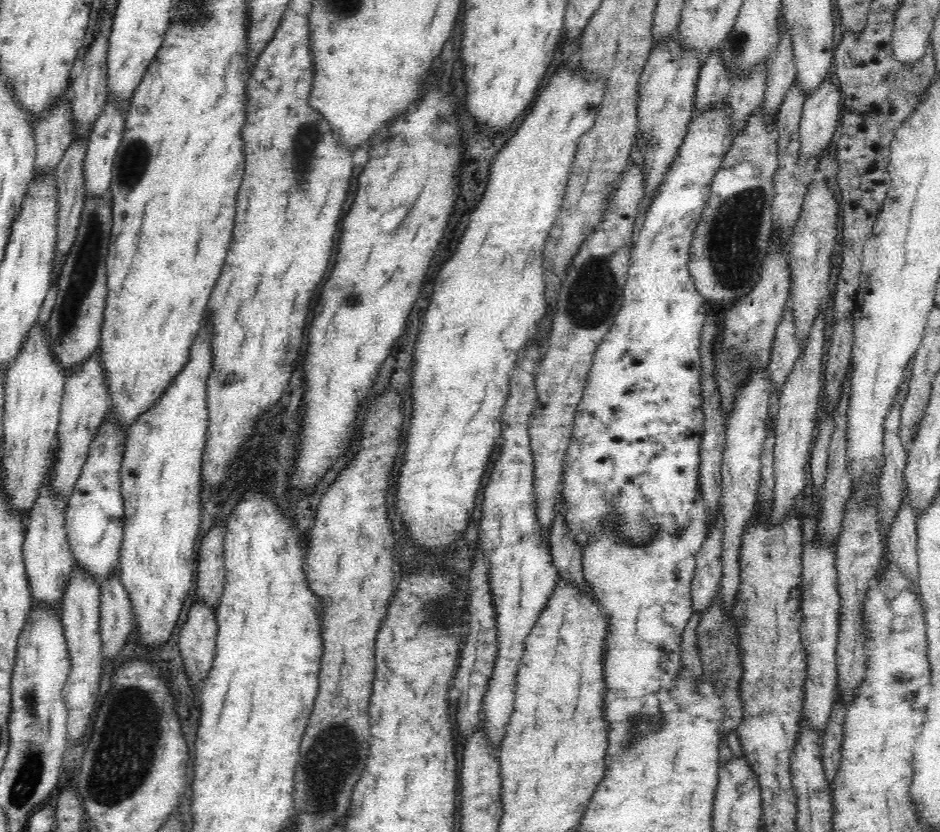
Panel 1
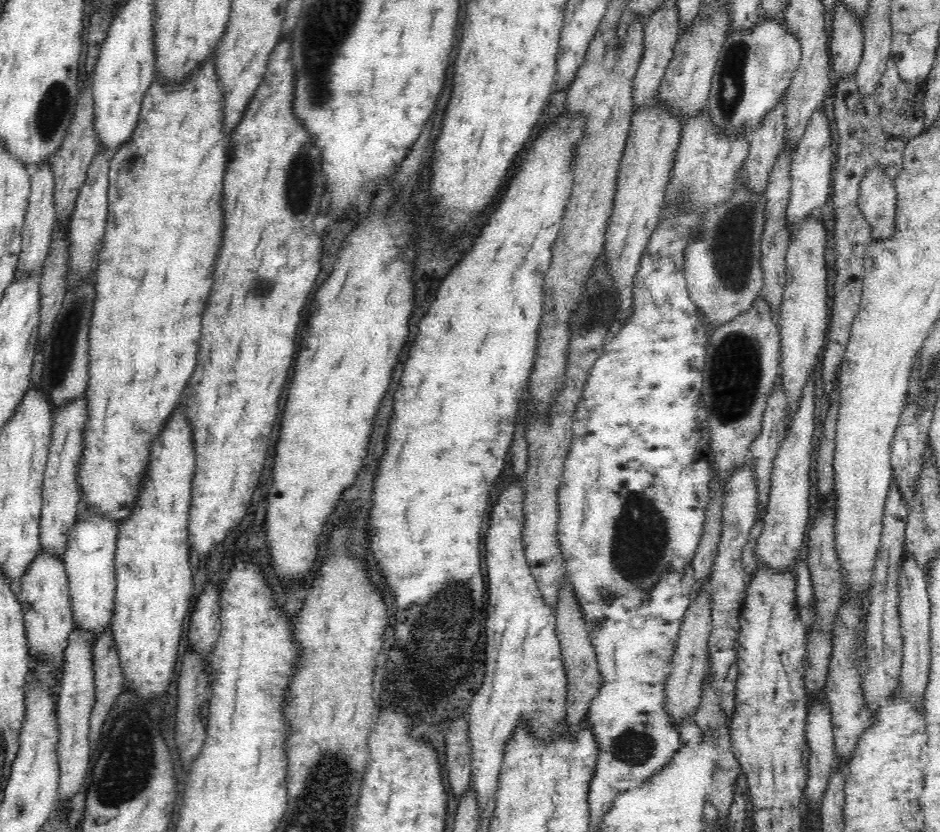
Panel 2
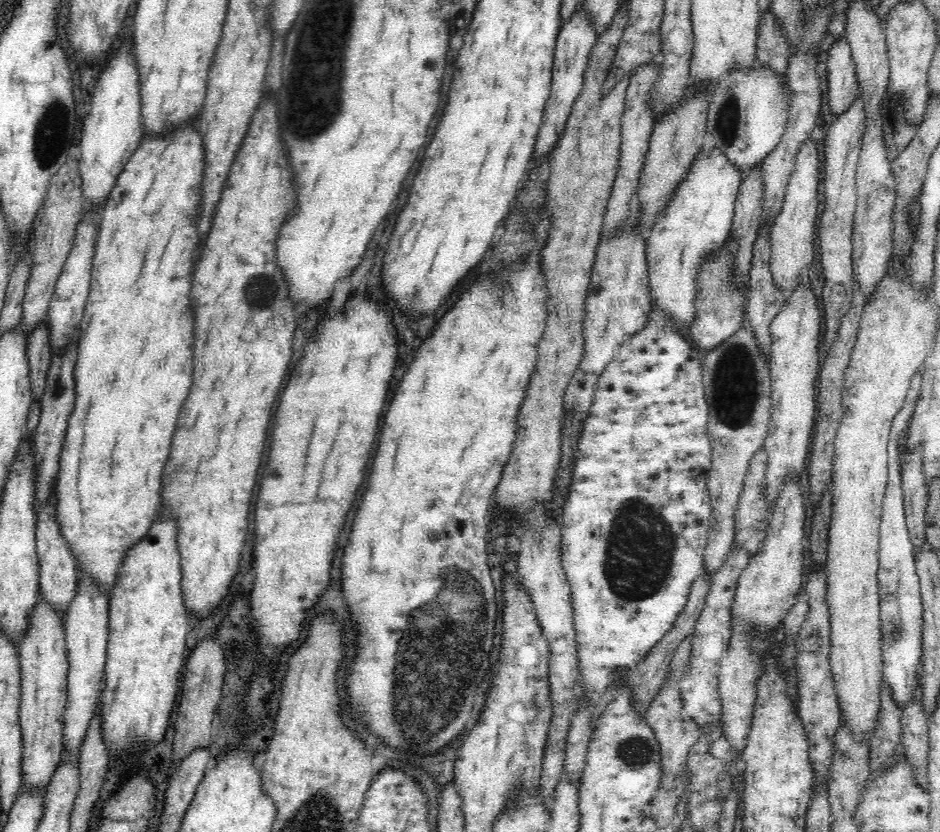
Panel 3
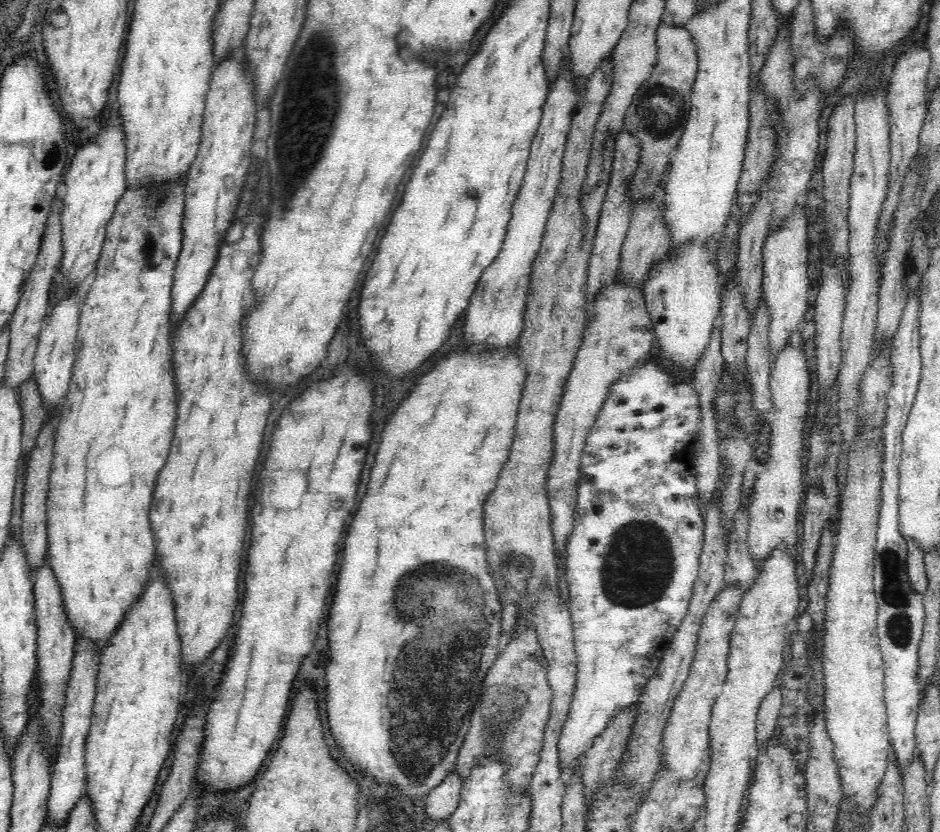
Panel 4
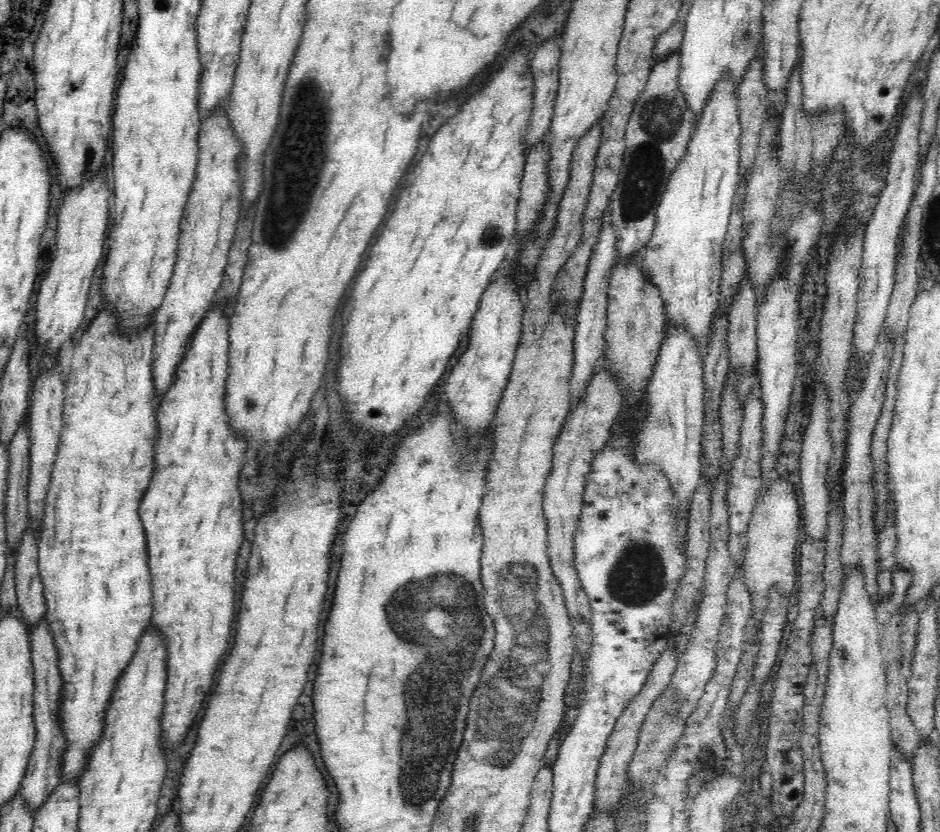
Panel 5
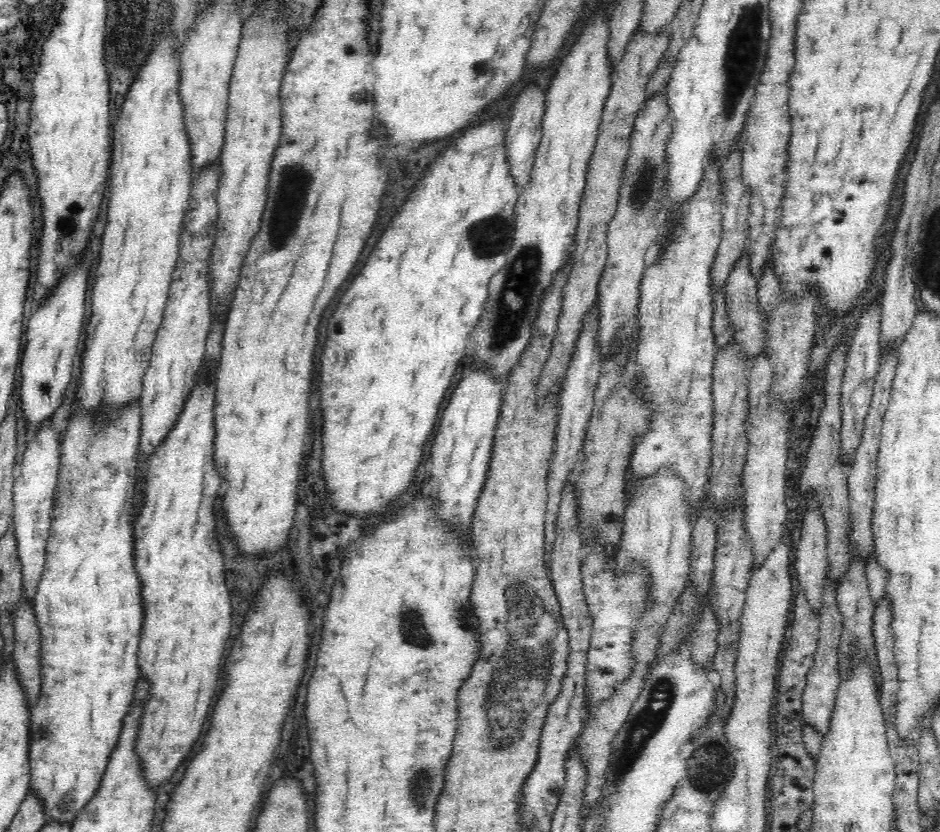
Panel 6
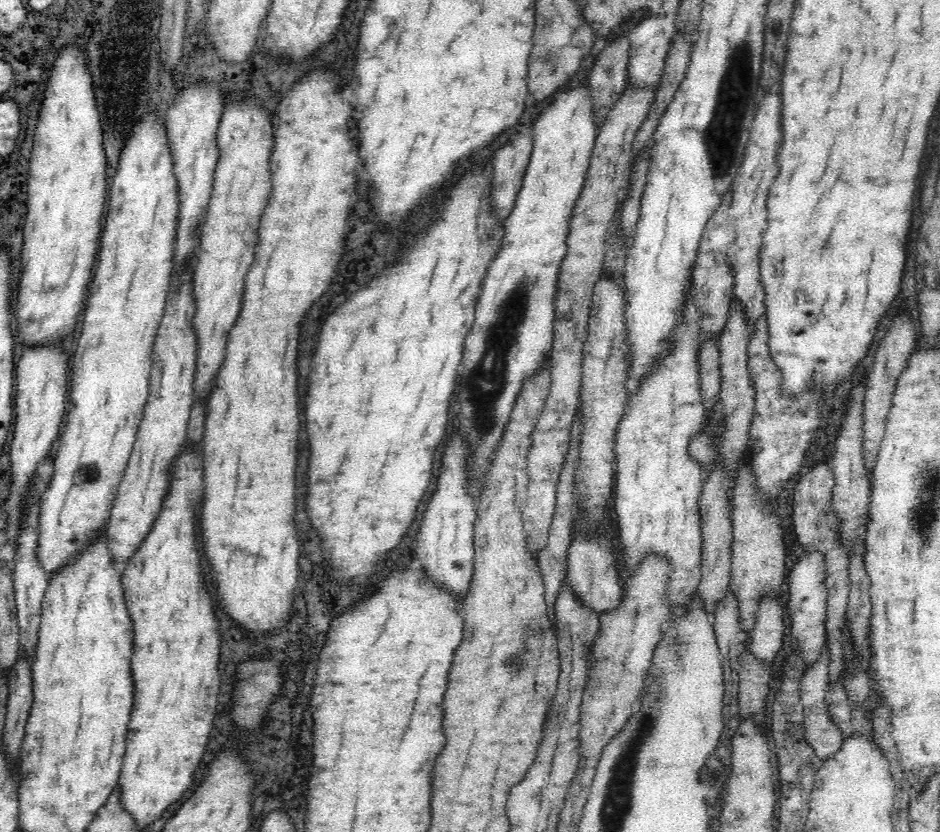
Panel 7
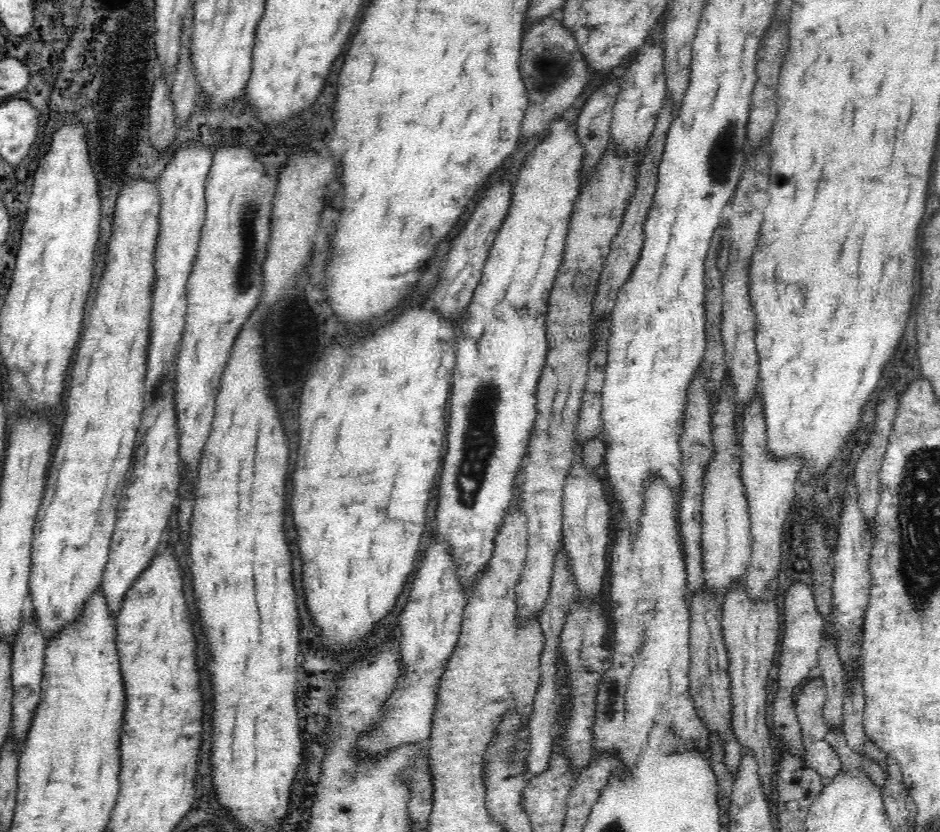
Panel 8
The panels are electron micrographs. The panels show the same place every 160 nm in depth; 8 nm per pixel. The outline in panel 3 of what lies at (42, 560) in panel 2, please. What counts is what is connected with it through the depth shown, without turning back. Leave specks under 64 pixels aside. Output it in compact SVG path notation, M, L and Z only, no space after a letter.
M38 596L30 632L18 648L21 670L20 728L21 790L23 794L44 794L61 762L62 720L65 716L68 687L68 655L65 648L64 622Z

